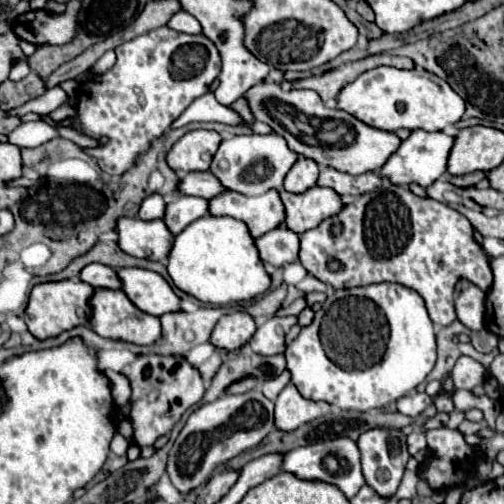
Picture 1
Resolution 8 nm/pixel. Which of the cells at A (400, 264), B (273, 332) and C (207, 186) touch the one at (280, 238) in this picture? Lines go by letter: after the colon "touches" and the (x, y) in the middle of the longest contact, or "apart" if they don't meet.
A: touches (299, 246)
B: apart
C: apart

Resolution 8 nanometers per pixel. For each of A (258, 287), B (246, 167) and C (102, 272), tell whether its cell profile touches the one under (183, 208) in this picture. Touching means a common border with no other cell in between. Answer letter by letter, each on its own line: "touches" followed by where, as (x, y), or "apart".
A: touches (190, 223)
B: apart
C: apart

